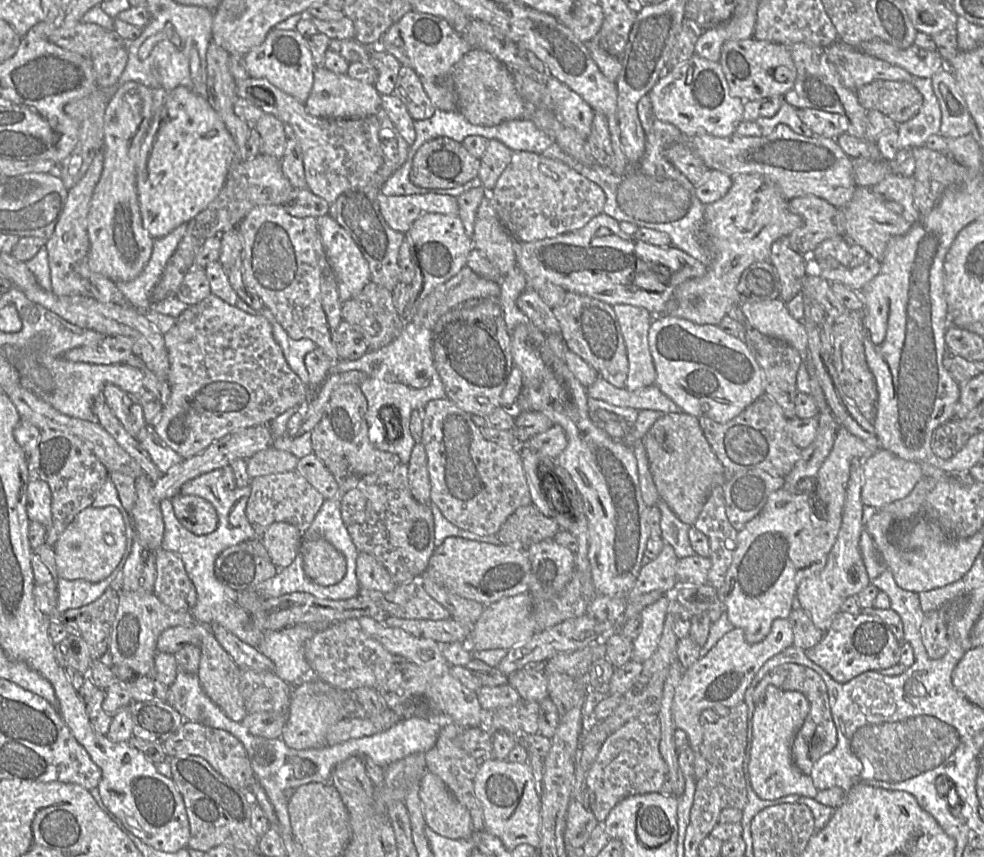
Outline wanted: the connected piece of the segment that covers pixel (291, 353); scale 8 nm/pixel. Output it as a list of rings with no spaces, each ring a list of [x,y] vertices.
[[[238,298],[235,307],[253,316],[264,316],[270,322],[273,337],[280,346],[289,367],[298,375],[301,381],[308,386],[309,374],[304,360],[305,356],[313,351],[317,345],[311,339],[307,338],[299,340],[292,339],[267,307],[255,310],[240,298]]]

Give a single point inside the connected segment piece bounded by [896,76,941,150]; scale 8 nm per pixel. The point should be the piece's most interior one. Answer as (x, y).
(913, 133)

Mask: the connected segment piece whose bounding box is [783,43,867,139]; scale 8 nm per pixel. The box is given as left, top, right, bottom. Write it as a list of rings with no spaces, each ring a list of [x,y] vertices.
[[[796,43],[787,47],[796,66],[797,76],[793,88],[783,96],[783,101],[797,109],[816,109],[844,116],[847,119],[846,133],[864,139],[867,111],[859,104],[855,92],[844,86],[824,48],[806,43]]]

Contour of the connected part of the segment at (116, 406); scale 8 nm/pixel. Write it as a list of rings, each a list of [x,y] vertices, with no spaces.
[[[107,384],[102,397],[116,419],[133,437],[136,438],[143,428],[151,427],[145,422],[139,396],[127,393],[116,385]]]

